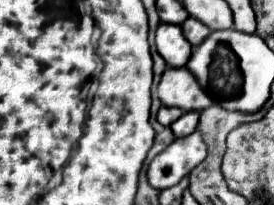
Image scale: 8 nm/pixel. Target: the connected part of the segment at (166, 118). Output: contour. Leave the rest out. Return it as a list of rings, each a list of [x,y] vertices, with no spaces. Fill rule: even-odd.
[[[160,107],[160,111],[158,111],[158,123],[160,125],[170,125],[170,123],[174,123],[176,119],[180,119],[180,115],[182,115],[184,111],[180,111],[178,107]]]

